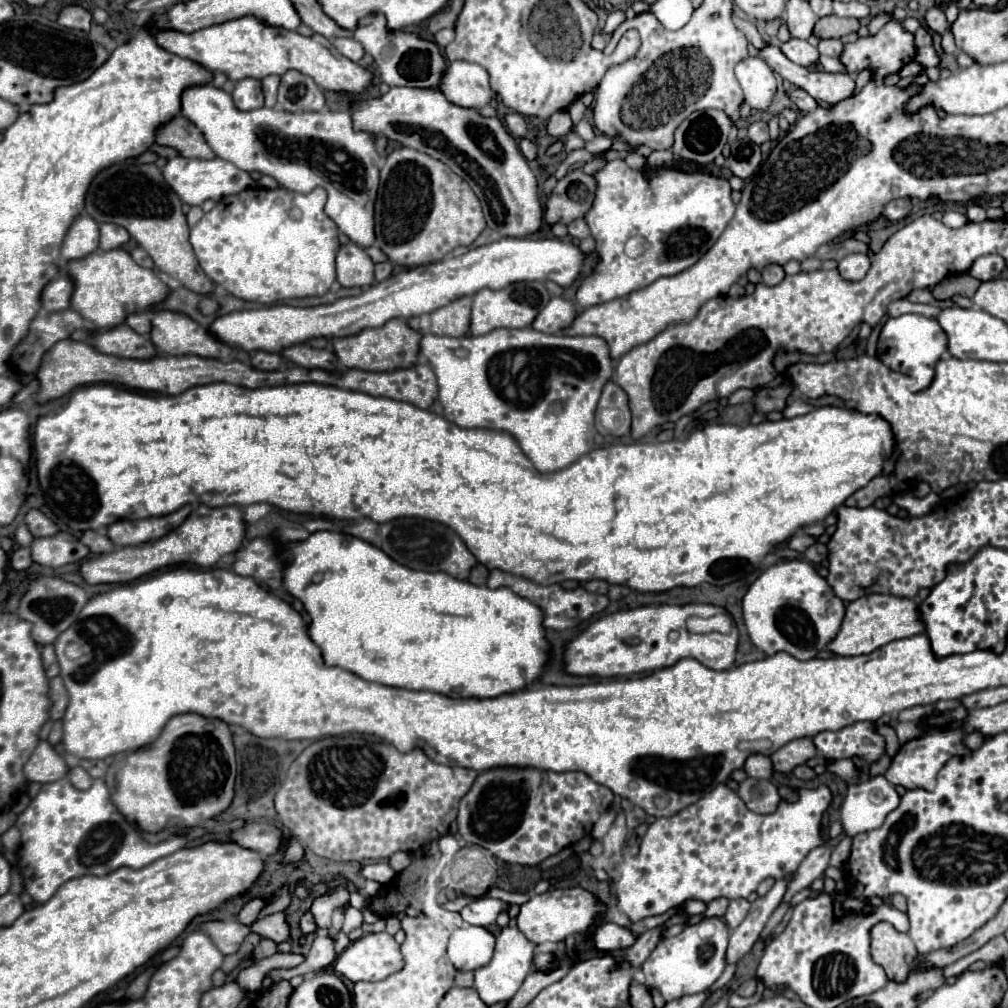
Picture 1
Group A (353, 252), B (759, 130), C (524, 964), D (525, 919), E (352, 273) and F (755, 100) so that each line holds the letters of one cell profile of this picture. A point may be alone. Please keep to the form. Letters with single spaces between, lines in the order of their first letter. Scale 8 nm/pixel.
A E
B
C
D
F

